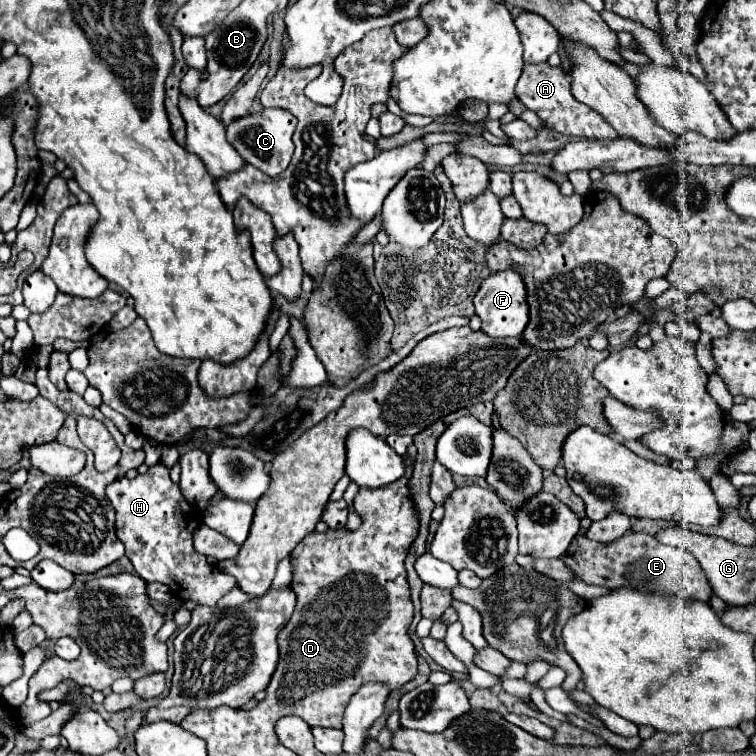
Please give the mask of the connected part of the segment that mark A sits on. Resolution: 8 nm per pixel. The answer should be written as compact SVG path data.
M547 61L537 65L525 65L515 87L515 93L527 109L535 111L543 123L561 135L571 137L587 137L587 139L615 139L617 131L601 117L597 111L579 103L571 93L571 77L563 71L563 67L551 67Z

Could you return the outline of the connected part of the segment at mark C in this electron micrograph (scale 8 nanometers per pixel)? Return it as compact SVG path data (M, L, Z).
M263 109L259 113L243 115L235 119L227 127L227 141L235 147L235 151L245 159L245 163L261 169L269 177L277 177L291 161L293 141L291 135L295 131L297 119L285 109Z

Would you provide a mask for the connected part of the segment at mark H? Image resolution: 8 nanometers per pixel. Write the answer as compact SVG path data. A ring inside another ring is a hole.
M161 461L135 479L121 477L113 481L107 487L107 497L117 511L115 529L119 541L125 545L125 555L135 573L147 583L163 583L175 597L209 607L235 587L233 577L209 565L205 555L193 549L193 531L199 527L199 511L181 495L179 483L171 481L169 467Z

